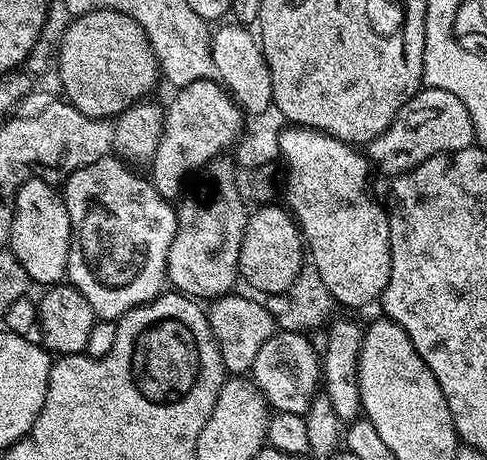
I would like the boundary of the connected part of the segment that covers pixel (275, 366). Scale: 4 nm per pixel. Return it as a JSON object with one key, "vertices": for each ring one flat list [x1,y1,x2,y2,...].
{"vertices":[[277,330,263,344,262,350,258,350,258,358,254,358,250,379,266,398,269,409,302,416,318,394,322,384,322,360,317,349,316,352,312,349,308,339,303,332]]}

